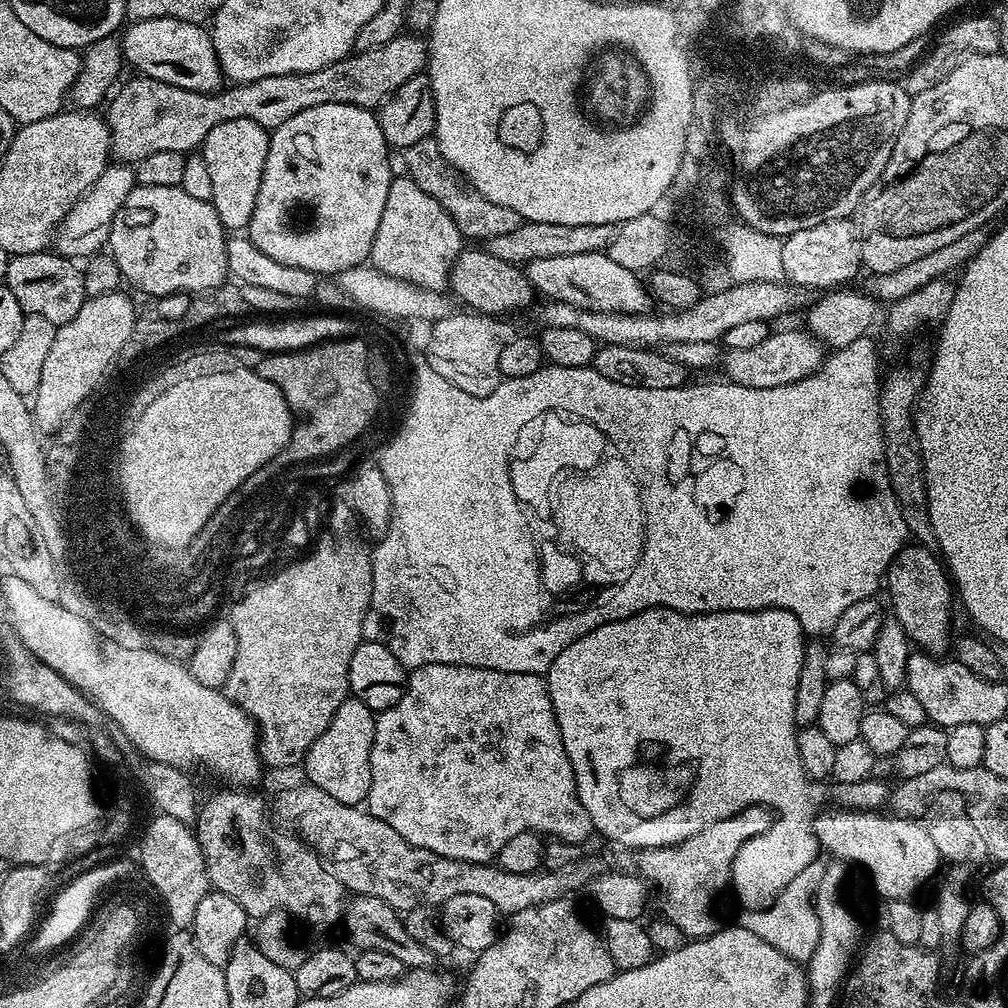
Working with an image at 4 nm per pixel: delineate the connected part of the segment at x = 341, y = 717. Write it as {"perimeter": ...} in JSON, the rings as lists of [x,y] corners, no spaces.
{"perimeter":[[[349,698],[334,710],[334,718],[330,718],[330,726],[318,734],[314,746],[310,746],[308,753],[304,755],[302,771],[305,772],[307,783],[318,786],[318,790],[326,790],[330,798],[338,798],[343,804],[363,805],[368,798],[370,790],[370,754],[374,746],[374,730],[376,729],[377,713],[370,706],[363,704],[361,700]]]}

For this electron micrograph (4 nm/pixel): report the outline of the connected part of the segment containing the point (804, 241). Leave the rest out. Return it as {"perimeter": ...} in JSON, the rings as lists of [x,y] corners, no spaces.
{"perimeter":[[[848,218],[831,220],[818,222],[818,226],[806,226],[797,232],[787,233],[782,240],[782,270],[783,279],[800,290],[832,290],[852,282],[852,279],[862,272],[860,240],[856,237],[855,223]]]}

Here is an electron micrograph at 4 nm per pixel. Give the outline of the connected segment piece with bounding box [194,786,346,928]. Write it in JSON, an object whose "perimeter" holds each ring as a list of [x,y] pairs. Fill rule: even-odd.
{"perimeter":[[[224,786],[208,801],[199,805],[199,812],[194,821],[196,840],[206,862],[209,885],[222,894],[230,894],[242,910],[246,910],[249,918],[259,918],[271,912],[287,912],[297,921],[305,920],[308,924],[317,924],[320,928],[328,928],[343,917],[346,907],[346,890],[324,867],[320,857],[313,848],[309,848],[299,836],[291,831],[283,832],[272,825],[273,817],[264,813],[264,804],[260,800],[251,800],[243,796],[236,786]]]}

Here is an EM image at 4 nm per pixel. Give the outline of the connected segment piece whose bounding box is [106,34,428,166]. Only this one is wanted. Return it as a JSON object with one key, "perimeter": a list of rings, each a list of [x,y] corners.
{"perimeter":[[[401,34],[395,36],[386,46],[378,46],[375,50],[356,52],[330,66],[322,66],[322,70],[314,70],[310,74],[274,74],[270,78],[258,78],[249,84],[236,84],[214,92],[195,92],[182,86],[167,84],[161,80],[152,80],[149,76],[135,78],[123,85],[111,97],[107,105],[106,119],[112,135],[111,155],[117,161],[136,165],[149,154],[158,154],[158,150],[174,150],[185,154],[199,149],[203,145],[206,134],[214,130],[222,122],[230,122],[234,118],[250,118],[258,122],[258,126],[269,130],[282,126],[282,122],[290,122],[294,114],[302,114],[302,110],[310,110],[310,106],[326,106],[327,104],[349,104],[369,110],[379,109],[380,105],[394,95],[402,82],[410,82],[410,78],[421,75],[428,63],[428,46],[419,35]]]}

